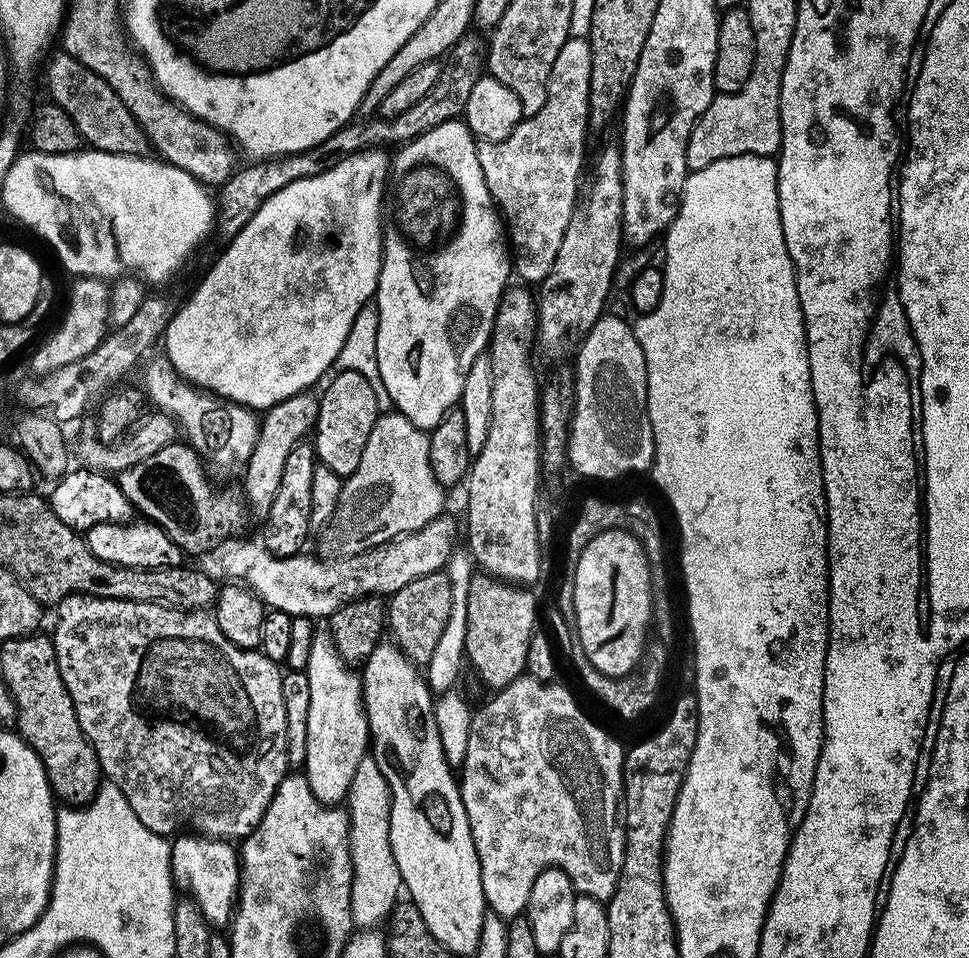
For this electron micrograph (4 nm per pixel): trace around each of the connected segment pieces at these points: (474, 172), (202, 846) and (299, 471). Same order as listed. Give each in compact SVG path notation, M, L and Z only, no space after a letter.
M463 119L451 120L442 126L434 126L434 130L409 140L408 143L399 145L395 149L396 156L394 152L390 160L390 171L386 181L386 215L382 220L384 255L380 262L380 277L376 283L374 297L378 313L378 370L384 368L384 377L381 380L382 382L388 380L386 390L392 388L389 395L393 402L400 400L400 404L404 404L404 409L399 412L403 415L408 412L406 418L416 416L414 426L425 430L432 429L432 420L436 420L436 416L442 416L440 408L432 408L432 404L455 405L459 401L467 371L470 370L470 366L474 365L474 360L487 349L492 339L492 323L496 321L496 311L509 287L507 284L508 272L510 276L510 252L506 247L506 228L502 223L498 205L488 189L486 178L482 174L482 166L480 165L482 156L481 153L476 153L476 147L478 147L478 141Z
M180 834L171 841L172 874L177 881L184 880L187 895L196 901L209 925L227 925L234 915L234 905L240 891L240 857L237 849L229 841L201 838L195 834Z
M301 442L294 446L294 450L290 450L282 470L282 486L278 486L274 506L270 506L270 514L262 522L262 543L266 550L270 550L270 554L298 556L305 551L304 543L308 540L308 532L313 531L310 516L314 512L314 499L310 496L310 486L317 463L316 450L311 443L308 445L308 442Z

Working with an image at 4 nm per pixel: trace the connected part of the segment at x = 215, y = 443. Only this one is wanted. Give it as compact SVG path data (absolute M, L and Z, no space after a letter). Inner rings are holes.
M156 355L143 365L145 368L142 391L151 407L165 412L178 422L183 439L197 452L209 473L226 474L236 467L239 469L247 465L256 440L260 437L257 413L243 404L223 400L215 392L198 388L190 381L182 379L167 356Z

